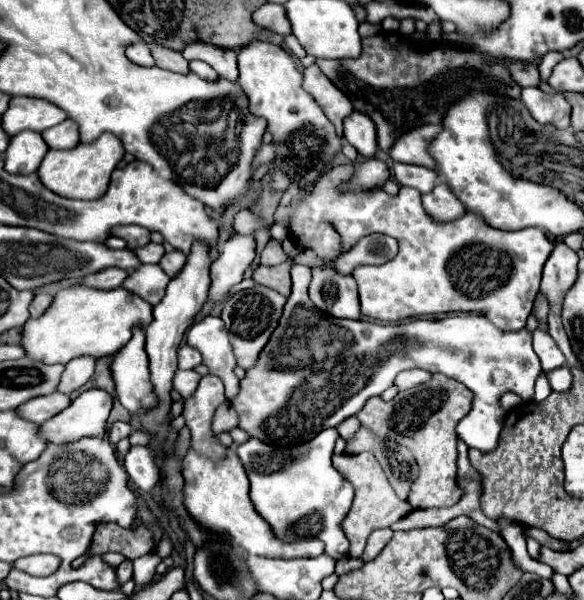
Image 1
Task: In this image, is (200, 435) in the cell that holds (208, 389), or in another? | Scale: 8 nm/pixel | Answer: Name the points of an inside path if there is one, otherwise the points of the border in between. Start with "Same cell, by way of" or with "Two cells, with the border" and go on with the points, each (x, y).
Same cell, by way of (205, 412)

